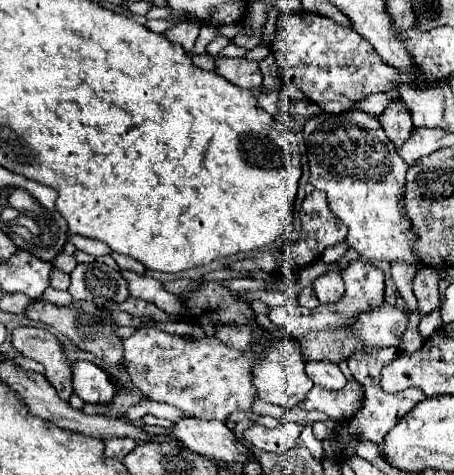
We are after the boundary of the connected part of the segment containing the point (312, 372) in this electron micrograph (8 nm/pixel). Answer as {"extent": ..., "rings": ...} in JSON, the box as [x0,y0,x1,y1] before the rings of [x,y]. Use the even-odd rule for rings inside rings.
{"extent":[305,361,347,391],"rings":[[[309,361],[305,367],[307,375],[311,377],[311,381],[327,391],[339,391],[341,387],[347,385],[345,375],[341,373],[341,369],[331,363],[331,361]]]}

